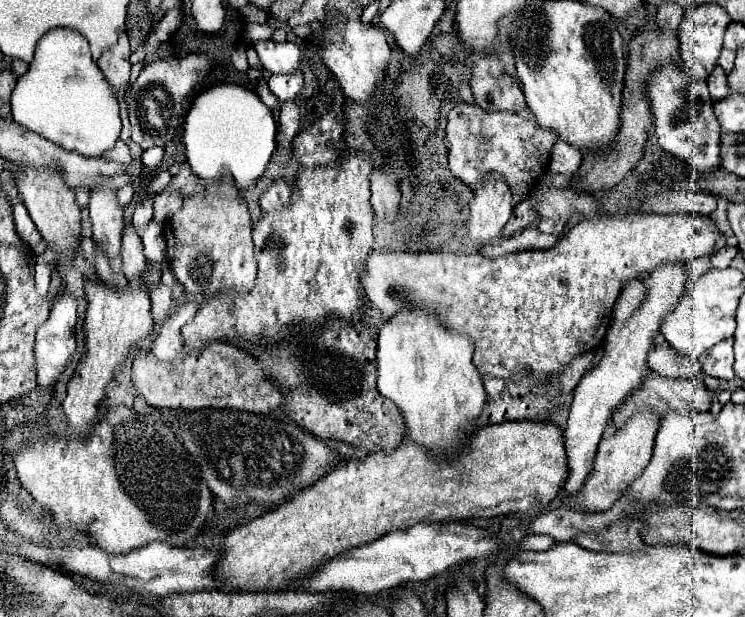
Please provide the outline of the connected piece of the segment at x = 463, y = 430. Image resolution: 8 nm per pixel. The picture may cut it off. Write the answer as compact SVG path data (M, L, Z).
M420 308L398 312L378 332L378 392L400 408L408 436L438 456L450 454L466 440L486 402L472 354L474 344L466 334L450 332L438 316Z

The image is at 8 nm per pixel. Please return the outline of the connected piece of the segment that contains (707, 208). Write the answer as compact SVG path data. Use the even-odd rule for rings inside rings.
M662 192L654 198L648 198L642 204L642 210L648 214L702 214L708 216L716 208L716 198L708 192Z

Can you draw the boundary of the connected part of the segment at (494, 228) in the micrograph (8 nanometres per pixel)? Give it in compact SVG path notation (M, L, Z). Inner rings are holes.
M486 176L470 200L468 236L474 244L488 244L500 238L500 232L512 216L512 192L502 176Z

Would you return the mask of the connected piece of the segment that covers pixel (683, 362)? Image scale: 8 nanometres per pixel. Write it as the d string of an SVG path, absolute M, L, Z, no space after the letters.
M656 344L650 348L648 366L666 378L704 378L702 364L698 360L674 352L668 344Z

